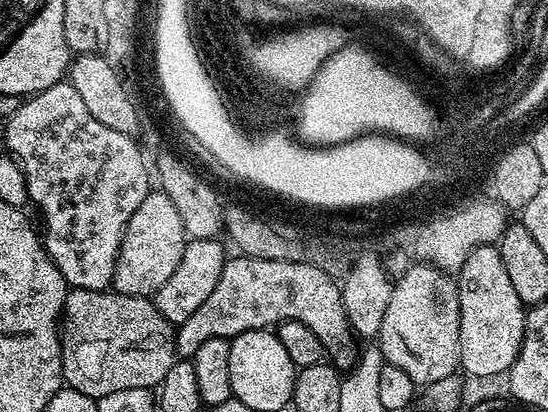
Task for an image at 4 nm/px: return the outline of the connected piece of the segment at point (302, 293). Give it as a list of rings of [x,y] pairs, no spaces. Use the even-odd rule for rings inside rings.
[[[231,257],[216,280],[208,300],[188,316],[176,330],[176,350],[179,355],[192,356],[204,340],[232,339],[240,332],[277,327],[279,322],[300,320],[308,324],[324,344],[329,361],[339,371],[354,366],[360,346],[350,328],[346,306],[342,303],[342,286],[318,267],[308,263],[288,263],[287,260]]]

